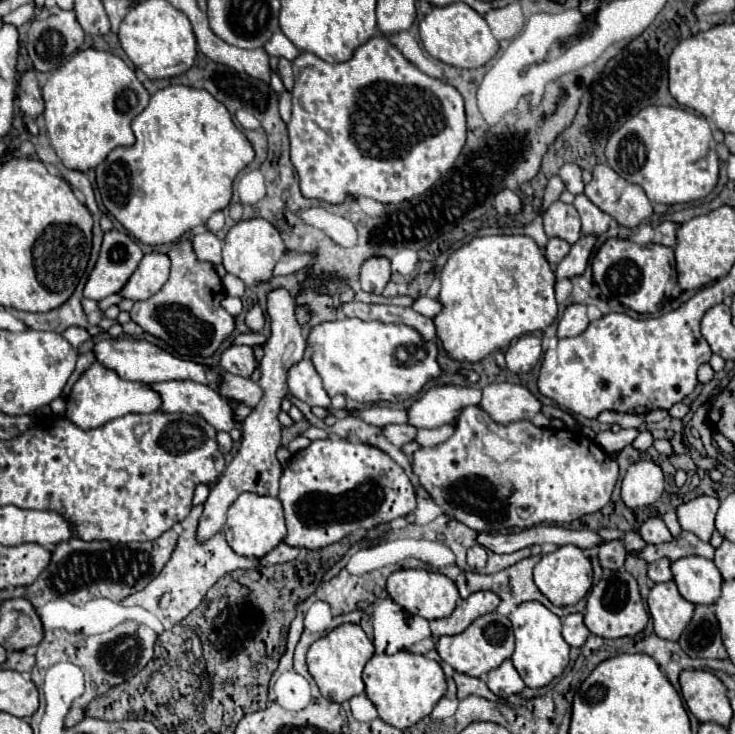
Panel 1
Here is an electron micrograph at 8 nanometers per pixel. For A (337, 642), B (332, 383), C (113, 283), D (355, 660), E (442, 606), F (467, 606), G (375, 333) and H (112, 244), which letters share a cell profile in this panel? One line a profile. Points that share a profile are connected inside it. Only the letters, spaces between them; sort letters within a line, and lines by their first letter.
A D
B G
C H
E
F

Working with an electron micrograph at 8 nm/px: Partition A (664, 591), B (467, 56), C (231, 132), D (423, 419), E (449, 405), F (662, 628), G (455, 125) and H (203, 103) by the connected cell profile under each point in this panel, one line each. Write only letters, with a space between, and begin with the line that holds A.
A F
B
C H
D E
G

